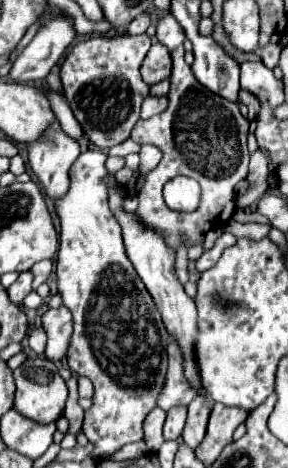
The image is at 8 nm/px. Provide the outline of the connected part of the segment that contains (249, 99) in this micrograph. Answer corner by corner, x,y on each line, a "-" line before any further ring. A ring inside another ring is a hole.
241,89
241,91
239,91
239,103
247,105
247,109
249,109
249,119
255,119
255,117
259,115
259,99
257,99
253,93

